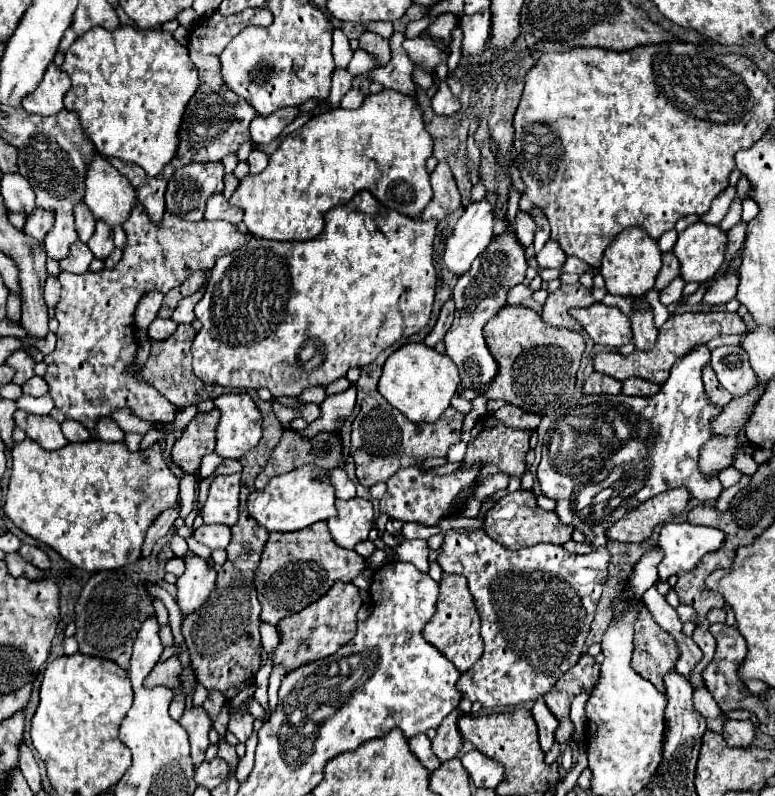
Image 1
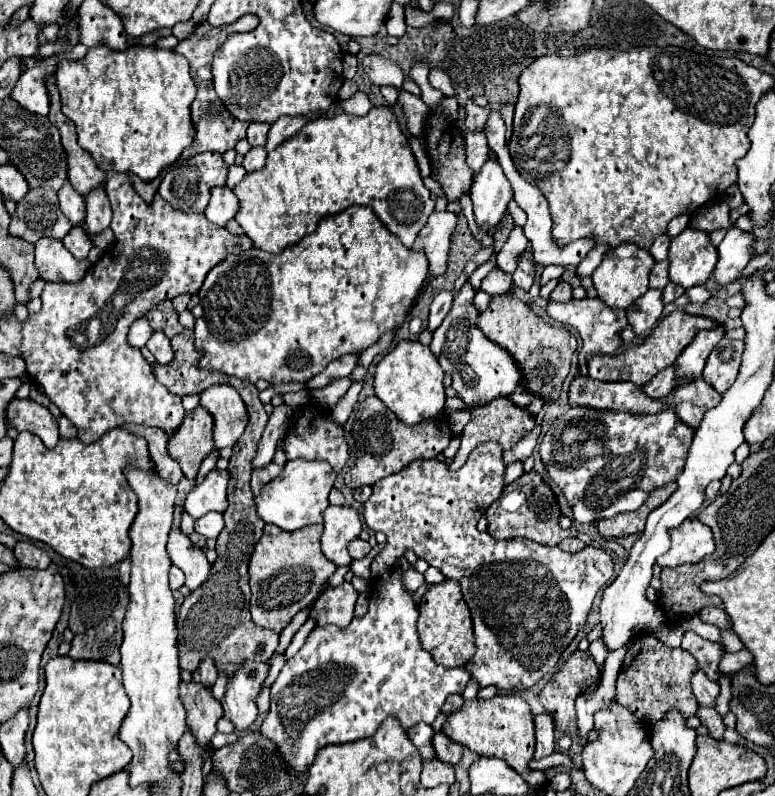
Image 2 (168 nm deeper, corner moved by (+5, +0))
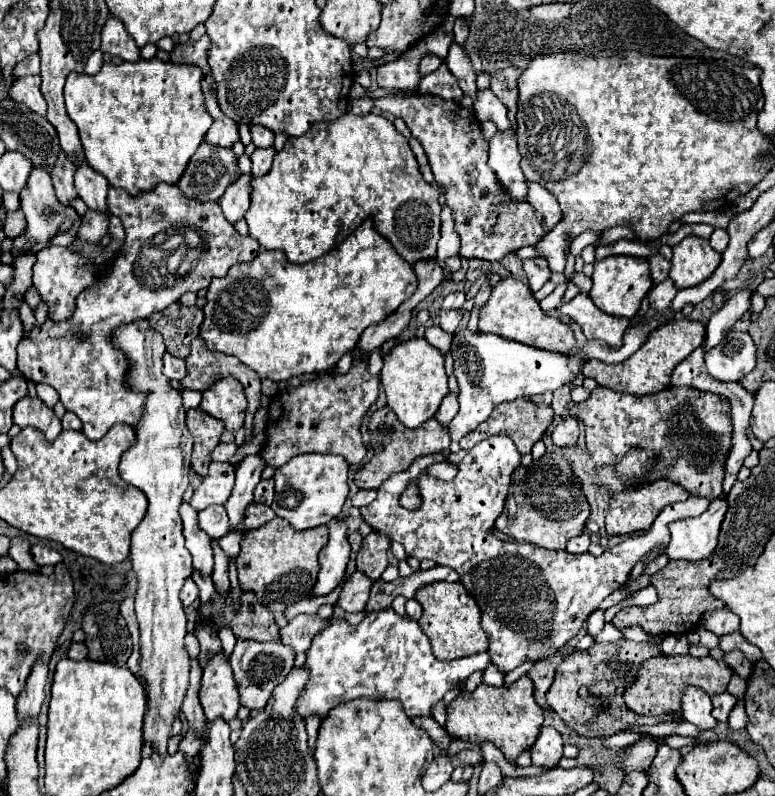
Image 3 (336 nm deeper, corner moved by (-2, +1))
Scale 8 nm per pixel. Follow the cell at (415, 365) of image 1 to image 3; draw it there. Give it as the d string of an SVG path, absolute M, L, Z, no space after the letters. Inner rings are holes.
M412 338L394 346L384 356L380 380L388 398L388 406L396 412L398 420L408 428L418 428L422 422L430 420L438 412L444 396L448 394L444 356L438 348L430 346L424 338Z

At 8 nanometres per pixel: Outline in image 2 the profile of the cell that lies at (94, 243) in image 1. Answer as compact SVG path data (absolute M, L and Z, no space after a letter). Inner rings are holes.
M93 189L91 195L85 197L85 205L87 205L87 215L85 215L87 231L101 233L103 229L107 229L111 221L111 207L105 189Z

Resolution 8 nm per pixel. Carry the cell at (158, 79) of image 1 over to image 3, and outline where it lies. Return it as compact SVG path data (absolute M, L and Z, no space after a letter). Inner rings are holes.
M158 58L138 62L104 62L96 74L72 72L66 78L64 98L70 120L80 130L80 140L84 146L86 162L108 178L110 186L120 186L130 194L138 190L154 188L158 182L176 184L182 176L190 156L202 144L204 134L212 126L212 116L204 108L204 98L200 92L202 70L194 64L172 64Z

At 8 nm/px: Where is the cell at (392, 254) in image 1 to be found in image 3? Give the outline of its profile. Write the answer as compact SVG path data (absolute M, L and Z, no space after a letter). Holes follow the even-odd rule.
M366 218L342 244L312 262L292 264L280 250L262 250L254 260L234 264L226 276L216 278L208 286L208 302L204 306L200 336L206 340L210 350L236 356L260 378L284 382L300 374L326 372L334 368L346 352L356 348L360 334L368 326L394 314L398 306L410 298L414 288L416 276L412 264L406 264L406 260L394 252L390 240L380 236L374 228L372 218Z

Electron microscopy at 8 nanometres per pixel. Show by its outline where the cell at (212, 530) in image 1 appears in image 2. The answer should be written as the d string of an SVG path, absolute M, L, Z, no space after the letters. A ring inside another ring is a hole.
M211 511L211 513L195 519L195 531L207 539L217 539L219 533L223 531L223 515Z

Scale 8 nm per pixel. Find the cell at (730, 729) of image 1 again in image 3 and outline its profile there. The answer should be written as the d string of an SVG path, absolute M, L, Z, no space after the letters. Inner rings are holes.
M686 688L686 694L682 698L682 710L684 710L684 720L692 722L700 730L712 730L718 720L712 716L712 702L706 692L700 688Z

